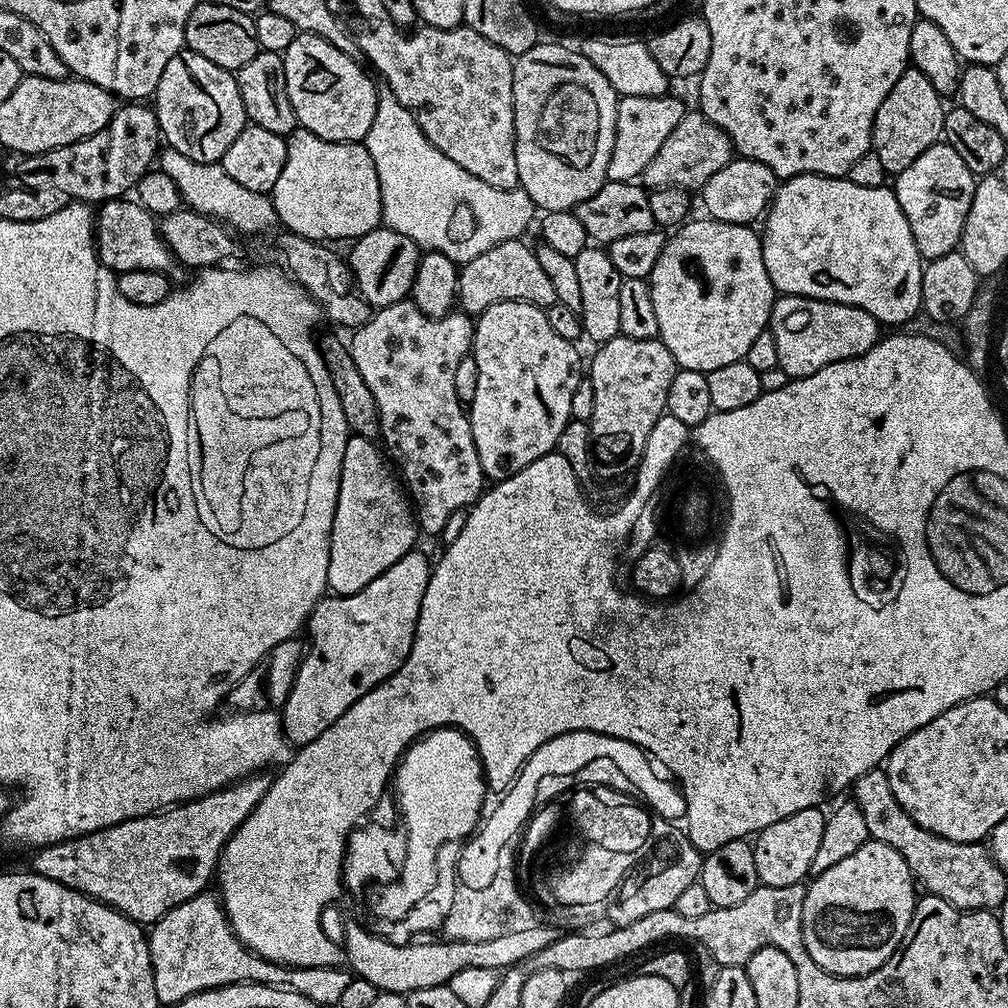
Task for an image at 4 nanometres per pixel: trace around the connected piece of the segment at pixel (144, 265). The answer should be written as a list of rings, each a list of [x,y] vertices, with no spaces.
[[[135,199],[106,200],[99,205],[94,216],[94,239],[101,264],[117,274],[126,270],[158,270],[168,274],[174,268],[173,254],[160,236],[157,217]]]

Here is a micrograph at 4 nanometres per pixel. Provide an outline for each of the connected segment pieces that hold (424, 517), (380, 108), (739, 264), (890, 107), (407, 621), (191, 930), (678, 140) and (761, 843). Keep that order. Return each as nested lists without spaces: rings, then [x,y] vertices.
[[[411,298],[375,309],[372,317],[351,333],[350,351],[354,366],[358,374],[362,374],[366,386],[370,386],[374,402],[378,402],[379,439],[384,440],[383,447],[406,485],[419,531],[433,538],[439,537],[450,514],[471,509],[486,488],[486,477],[482,462],[478,462],[468,414],[454,391],[454,373],[458,370],[458,362],[470,355],[473,335],[474,320],[468,313],[453,310],[447,316],[427,316],[418,310]]]
[[[384,90],[377,95],[374,122],[362,143],[370,158],[374,158],[374,170],[378,170],[383,223],[398,230],[398,234],[406,234],[406,238],[413,240],[424,252],[446,254],[446,258],[453,260],[457,266],[463,266],[502,242],[521,239],[531,224],[533,227],[538,209],[532,203],[530,194],[526,194],[521,187],[498,190],[494,186],[486,186],[486,182],[462,170],[458,162],[446,158],[446,154],[442,154],[442,150],[435,148],[430,138],[422,134],[422,126],[418,126],[414,114],[410,114],[410,110],[406,110],[406,106],[402,106],[392,92]]]
[[[711,218],[696,219],[689,219],[683,226],[675,229],[665,243],[662,254],[658,254],[658,262],[654,262],[654,270],[650,277],[650,294],[654,298],[654,315],[658,318],[658,330],[660,331],[658,338],[664,343],[666,350],[670,350],[670,354],[680,368],[689,368],[707,374],[718,370],[718,366],[730,366],[730,362],[744,359],[746,350],[750,350],[754,338],[758,338],[758,334],[762,334],[769,327],[772,319],[772,306],[778,299],[778,293],[772,287],[770,274],[766,274],[766,262],[762,258],[762,246],[760,245],[761,237],[757,233],[755,236],[749,225],[727,224]]]
[[[914,66],[905,68],[902,78],[894,82],[894,90],[886,94],[878,114],[874,114],[872,127],[871,152],[878,154],[878,159],[889,174],[906,170],[918,154],[926,154],[930,146],[941,143],[944,135],[944,113],[942,94],[934,90],[934,82]]]
[[[420,550],[407,552],[370,586],[349,596],[325,595],[308,615],[304,661],[282,709],[284,739],[292,746],[314,742],[358,698],[390,678],[406,662],[433,565]]]
[[[201,894],[174,906],[155,924],[151,925],[148,936],[148,949],[154,970],[154,990],[158,994],[161,1005],[178,1006],[186,998],[199,992],[214,990],[231,984],[265,984],[271,988],[284,988],[287,992],[297,992],[310,1002],[318,1002],[321,1006],[339,1005],[349,973],[343,967],[335,968],[288,968],[284,964],[275,964],[262,958],[257,952],[251,952],[232,932],[228,925],[228,915],[224,913],[224,905],[215,895]]]
[[[699,110],[685,111],[682,122],[674,126],[674,131],[666,137],[666,142],[662,142],[662,147],[658,149],[658,154],[646,166],[642,177],[642,184],[645,189],[653,188],[686,188],[689,190],[703,189],[704,183],[722,166],[726,166],[734,158],[732,140],[722,129],[714,126],[705,118]]]
[[[819,807],[798,810],[798,814],[790,814],[790,818],[782,818],[774,822],[774,826],[766,826],[755,833],[752,849],[761,885],[790,886],[801,883],[805,879],[803,876],[811,873],[826,819],[825,813],[820,811]]]

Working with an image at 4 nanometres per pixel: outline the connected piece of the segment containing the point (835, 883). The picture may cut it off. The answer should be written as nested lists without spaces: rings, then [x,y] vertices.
[[[869,839],[867,844],[854,850],[850,858],[842,858],[838,866],[830,866],[830,870],[811,882],[813,884],[809,883],[804,893],[802,910],[802,934],[810,958],[835,976],[865,976],[878,970],[902,942],[916,909],[915,879],[906,866],[904,855],[882,842]]]

